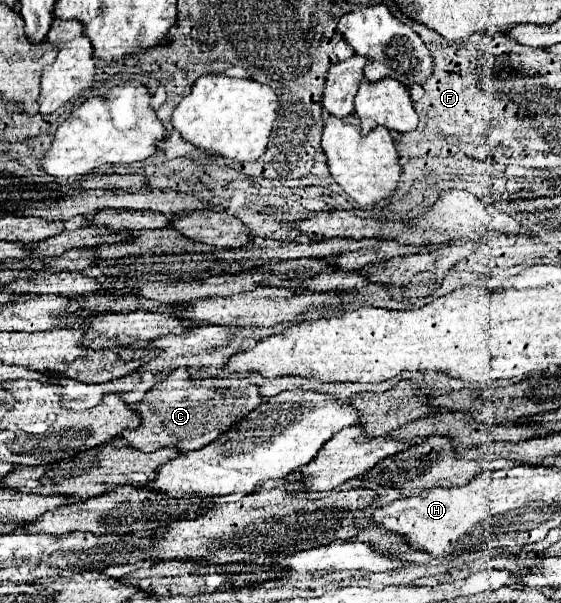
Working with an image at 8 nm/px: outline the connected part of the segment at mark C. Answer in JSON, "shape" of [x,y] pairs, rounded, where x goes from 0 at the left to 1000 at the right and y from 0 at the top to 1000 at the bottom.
{"shape":[[[296,629],[292,635],[278,638],[275,648],[267,648],[267,655],[260,652],[260,658],[239,672],[239,678],[250,685],[253,701],[246,711],[239,715],[221,715],[217,725],[242,745],[250,748],[278,748],[285,741],[314,741],[324,748],[346,748],[346,745],[360,745],[371,735],[378,735],[381,728],[389,728],[403,711],[410,711],[410,705],[421,705],[424,698],[431,698],[431,692],[439,692],[439,685],[446,685],[449,678],[456,678],[460,672],[467,672],[467,665],[474,665],[474,658],[463,655],[463,645],[456,638],[442,638],[439,645],[367,645],[367,642],[321,642],[317,632],[310,629]]]}

